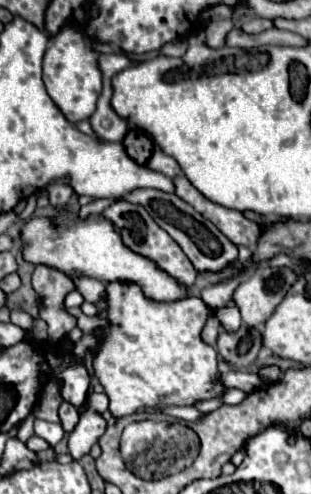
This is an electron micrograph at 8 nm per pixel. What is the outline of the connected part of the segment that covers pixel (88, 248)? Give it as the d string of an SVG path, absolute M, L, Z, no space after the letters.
M91 214L89 218L75 220L67 226L57 226L53 218L31 218L23 224L19 240L23 248L23 260L35 266L49 266L71 278L89 276L105 284L137 284L143 294L155 302L177 302L187 296L187 288L181 282L161 270L153 260L127 248L113 222L101 214Z

